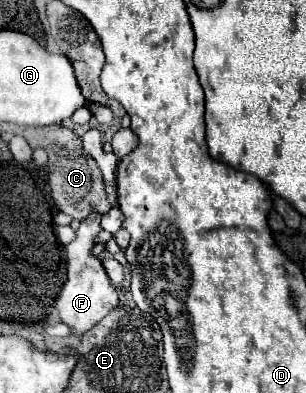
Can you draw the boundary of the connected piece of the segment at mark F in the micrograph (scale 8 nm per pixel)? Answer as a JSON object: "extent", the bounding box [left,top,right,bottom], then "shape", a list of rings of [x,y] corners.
{"extent":[55,210,119,334],"shape":[[[91,210],[89,216],[81,222],[77,238],[69,244],[69,262],[65,266],[67,280],[55,300],[55,308],[59,310],[61,320],[71,326],[73,334],[83,334],[91,330],[103,316],[107,316],[119,304],[119,294],[103,268],[103,260],[93,254],[95,240],[101,230],[101,214],[97,210]]]}

